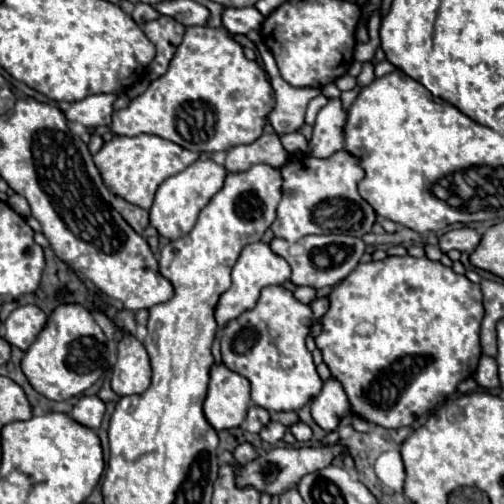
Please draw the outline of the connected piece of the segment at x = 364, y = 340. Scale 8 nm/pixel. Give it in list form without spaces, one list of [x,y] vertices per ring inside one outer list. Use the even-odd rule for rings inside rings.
[[[405,255],[405,257],[387,257],[383,261],[361,263],[351,271],[351,275],[347,279],[343,279],[341,283],[337,283],[333,287],[333,291],[329,293],[329,301],[331,301],[329,311],[323,315],[323,331],[315,339],[317,347],[323,351],[323,361],[329,365],[331,375],[337,375],[337,379],[341,379],[341,383],[345,387],[345,393],[349,395],[349,403],[353,407],[353,413],[365,417],[367,421],[371,421],[375,425],[381,425],[381,427],[405,427],[405,425],[411,425],[415,419],[419,419],[427,411],[433,411],[439,403],[443,403],[449,395],[453,395],[457,391],[457,385],[463,379],[471,377],[475,373],[475,369],[477,369],[477,363],[479,363],[479,357],[481,357],[479,325],[481,325],[483,313],[485,313],[483,303],[481,303],[481,289],[479,289],[479,285],[467,281],[465,275],[453,273],[451,267],[445,267],[439,261],[431,261],[427,257],[417,259],[417,257]],[[365,321],[375,325],[373,335],[359,335],[357,333],[357,325],[361,325]]]

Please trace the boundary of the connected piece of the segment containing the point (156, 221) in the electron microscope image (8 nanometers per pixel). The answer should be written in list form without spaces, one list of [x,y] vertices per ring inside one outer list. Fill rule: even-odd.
[[[201,157],[195,163],[191,163],[185,171],[169,177],[167,181],[163,181],[157,189],[153,207],[149,211],[151,215],[151,225],[159,231],[159,235],[167,237],[167,239],[179,239],[183,235],[187,235],[195,221],[199,211],[211,201],[211,197],[223,187],[223,181],[227,177],[227,169],[225,165],[215,163],[209,157]]]

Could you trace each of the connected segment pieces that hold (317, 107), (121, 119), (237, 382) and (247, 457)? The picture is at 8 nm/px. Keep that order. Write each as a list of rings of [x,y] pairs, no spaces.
[[[320,94],[309,102],[305,114],[306,124],[311,126],[314,125],[317,113],[327,104],[328,100],[329,99],[327,97]]]
[[[187,27],[183,43],[177,47],[171,59],[169,71],[155,79],[147,91],[135,97],[129,107],[113,115],[111,131],[117,135],[141,135],[153,133],[169,139],[189,151],[217,153],[235,145],[249,145],[263,135],[265,121],[275,107],[275,93],[267,79],[265,69],[257,61],[249,61],[243,53],[243,45],[235,41],[225,27]]]
[[[223,363],[211,367],[209,393],[205,399],[205,417],[213,429],[239,427],[249,409],[249,381],[229,371]]]
[[[241,443],[241,445],[237,445],[237,447],[233,449],[233,457],[235,457],[235,461],[239,463],[239,467],[243,467],[243,465],[247,465],[249,461],[257,459],[257,449],[255,449],[251,443]]]

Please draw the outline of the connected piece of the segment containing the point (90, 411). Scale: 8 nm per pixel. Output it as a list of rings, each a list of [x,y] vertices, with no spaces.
[[[91,395],[79,399],[79,403],[71,411],[71,417],[89,429],[99,429],[103,421],[103,413],[105,413],[105,403],[99,397]]]

